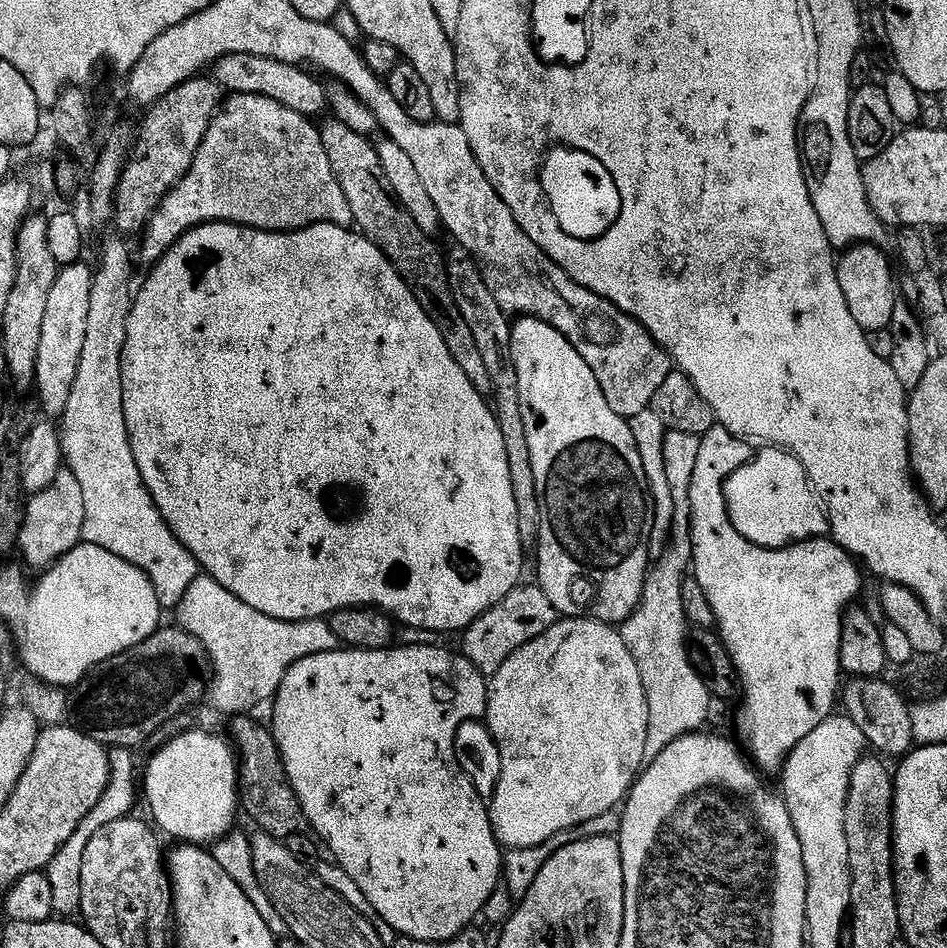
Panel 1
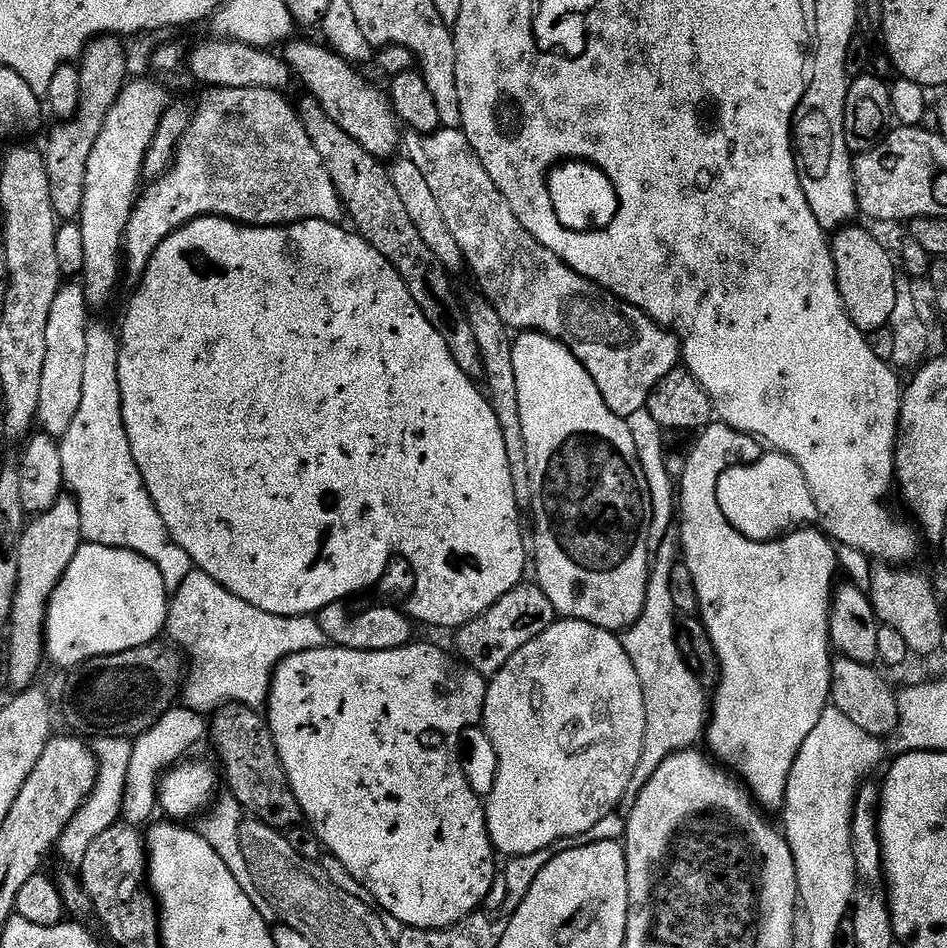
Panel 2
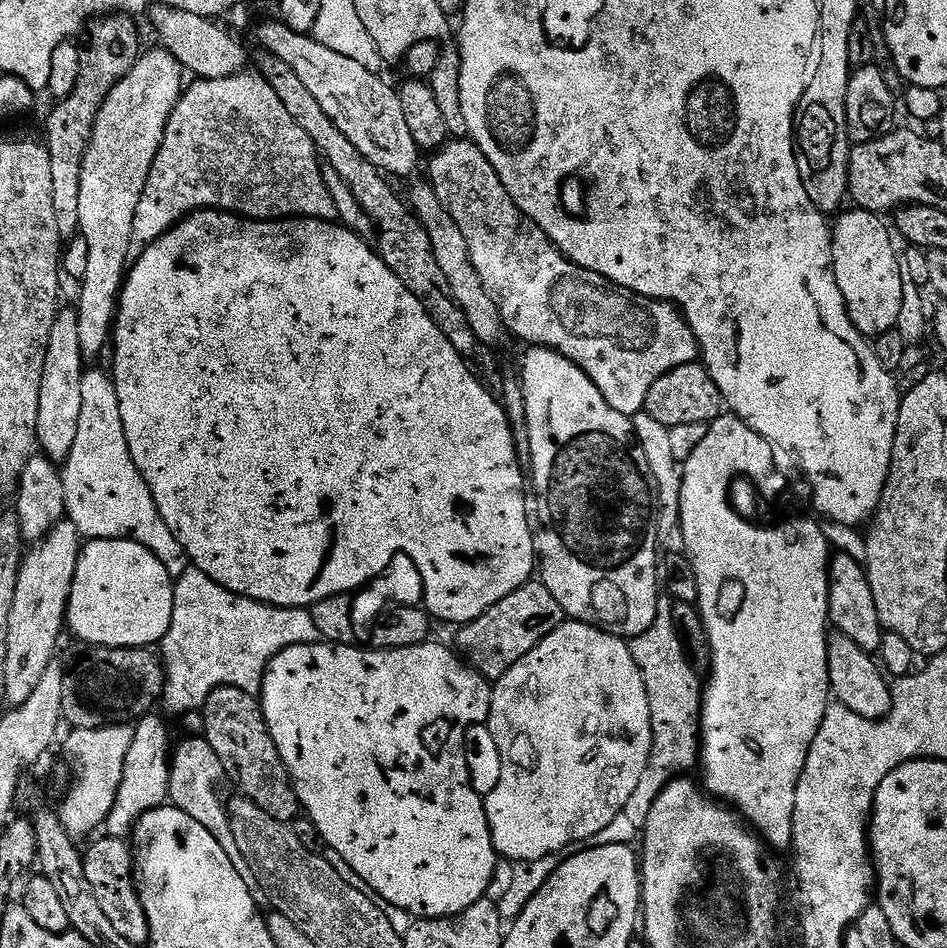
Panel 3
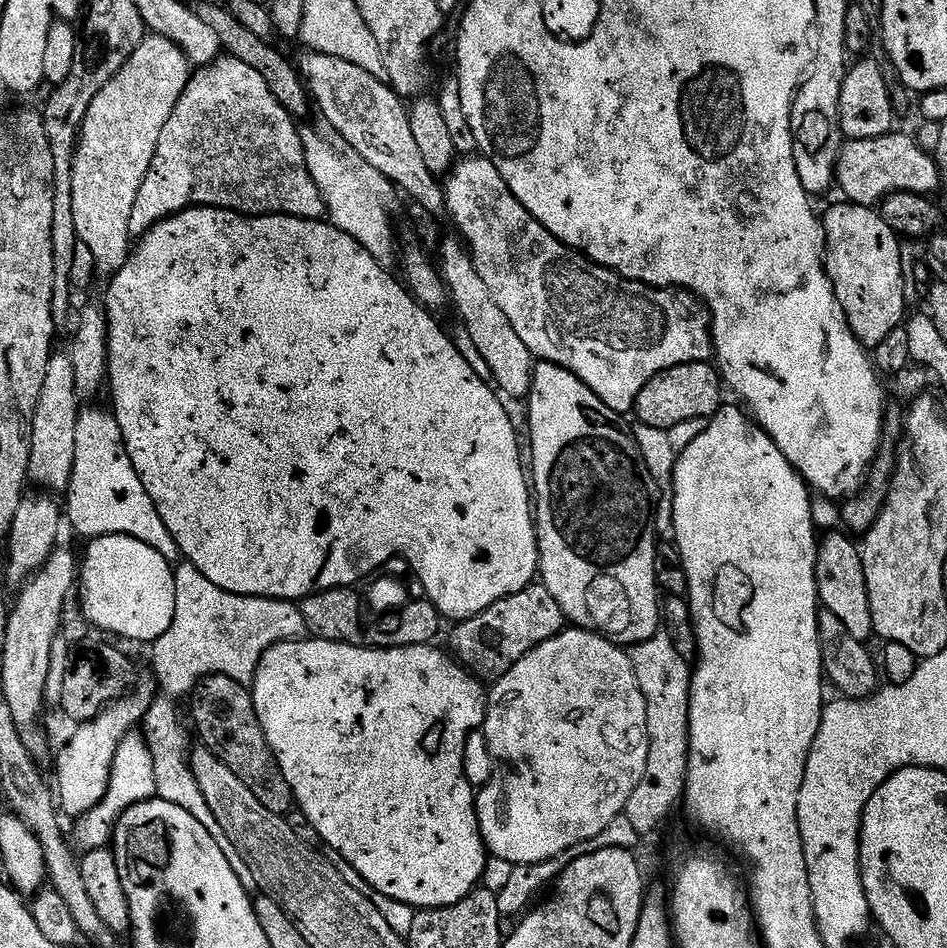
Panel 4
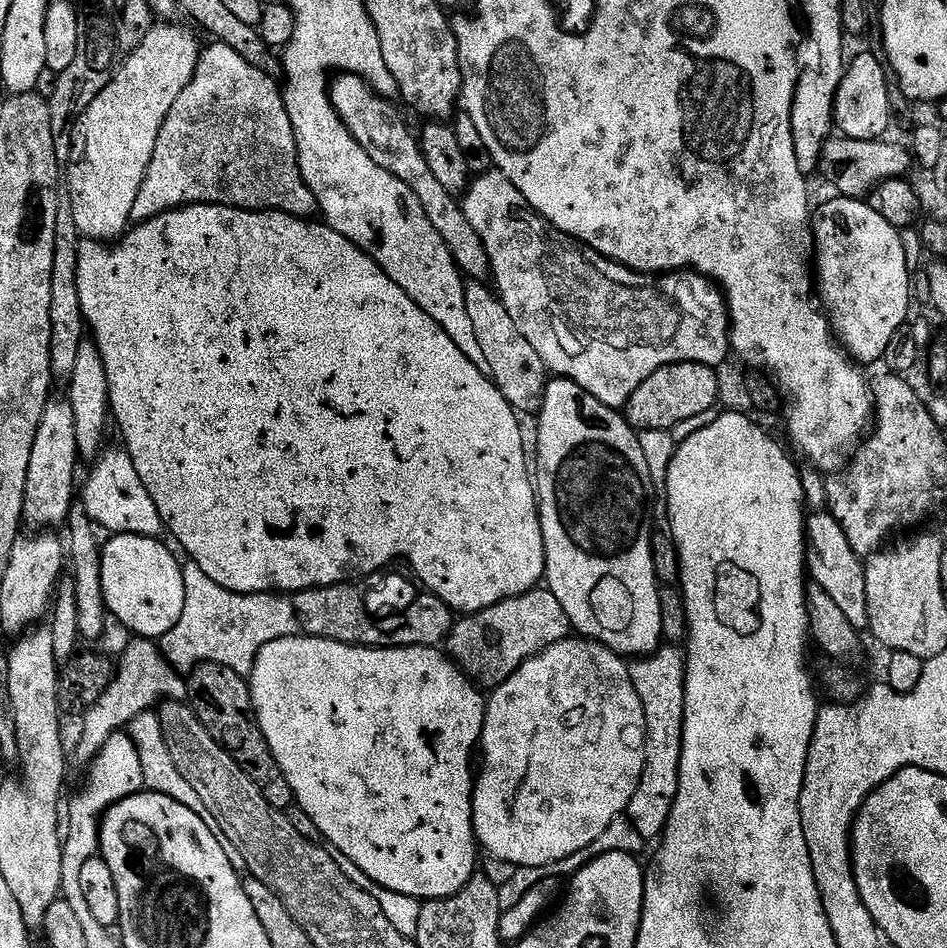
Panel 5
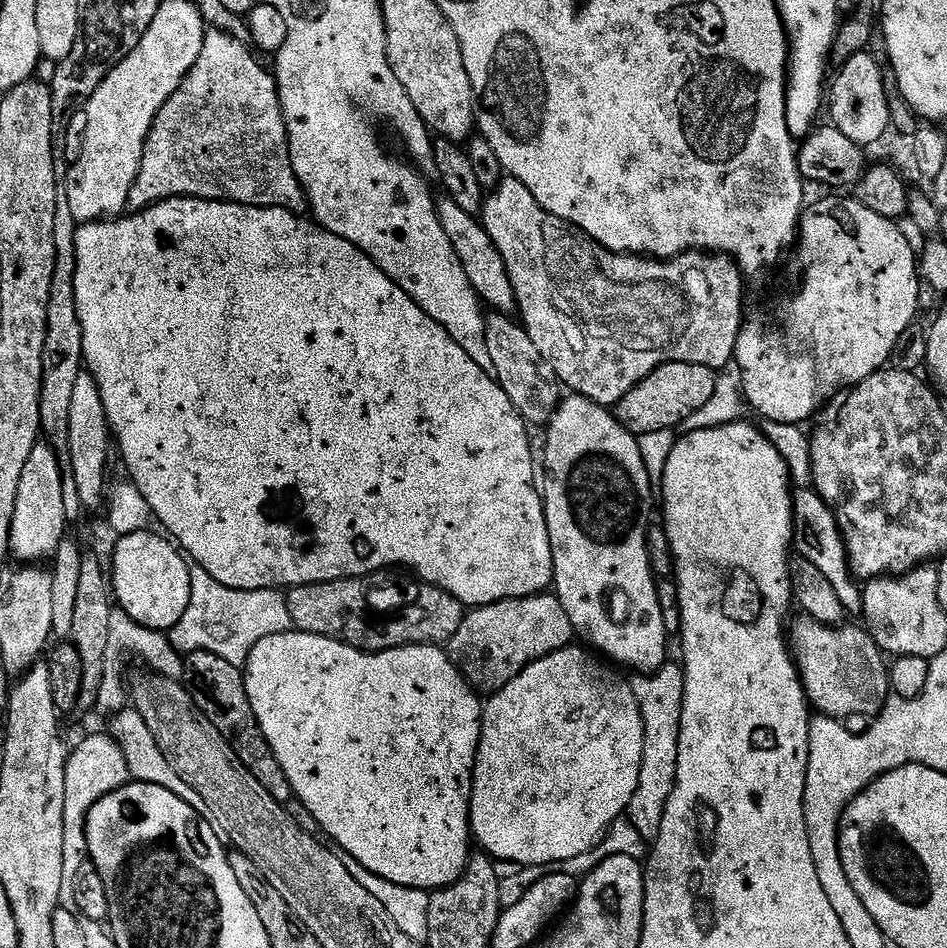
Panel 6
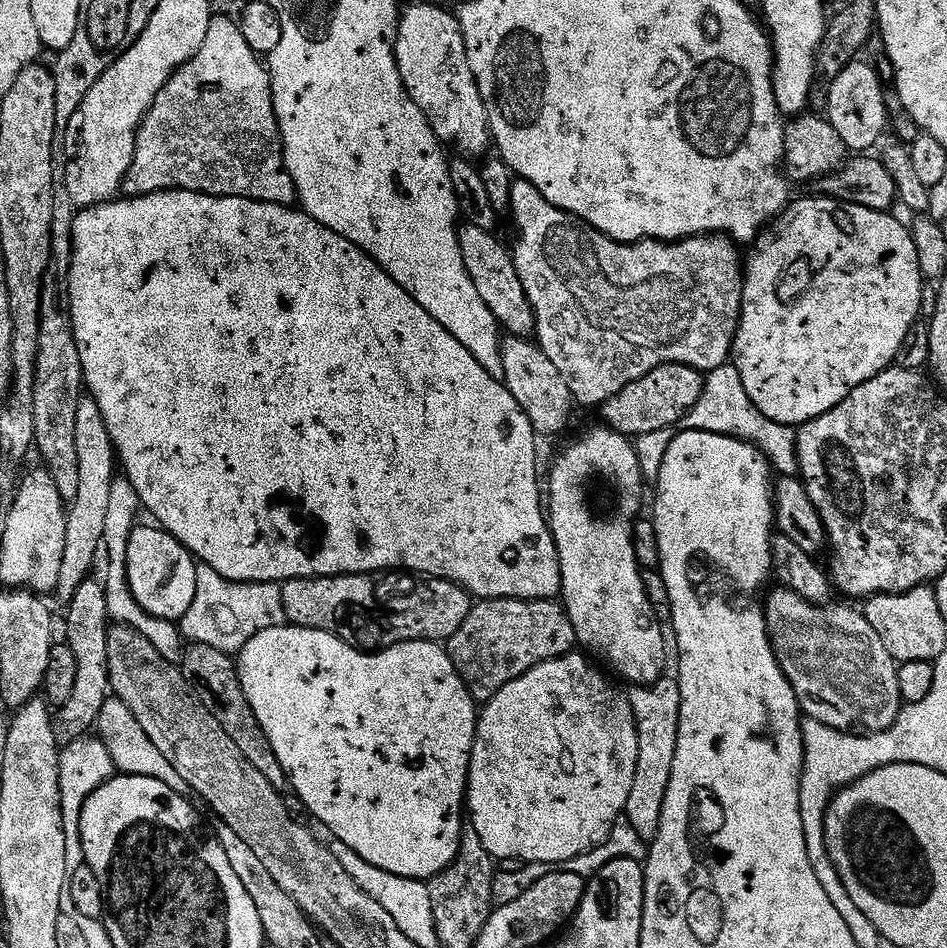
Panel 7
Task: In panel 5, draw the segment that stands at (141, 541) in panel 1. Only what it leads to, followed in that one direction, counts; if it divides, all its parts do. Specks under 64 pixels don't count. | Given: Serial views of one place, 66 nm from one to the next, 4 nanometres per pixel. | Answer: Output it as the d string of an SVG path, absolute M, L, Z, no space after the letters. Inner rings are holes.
M120 446L105 447L95 457L93 464L96 465L93 466L88 481L85 484L83 481L82 484L82 503L93 525L101 529L104 527L108 534L159 537L165 531L165 526L158 514L158 506L154 506L150 490L142 486L142 478L138 478L138 470L134 470L134 462L127 451Z

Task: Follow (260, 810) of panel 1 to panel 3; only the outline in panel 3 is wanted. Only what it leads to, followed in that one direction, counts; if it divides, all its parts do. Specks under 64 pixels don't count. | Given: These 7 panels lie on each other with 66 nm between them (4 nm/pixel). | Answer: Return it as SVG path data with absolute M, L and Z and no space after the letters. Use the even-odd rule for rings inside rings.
M234 686L216 688L210 698L206 698L202 713L203 739L214 750L214 754L218 754L225 777L236 783L235 791L254 802L258 810L270 814L270 818L291 825L301 815L300 799L292 787L288 768L278 754L278 746L274 746L274 738L270 738L261 701L253 693L238 690Z

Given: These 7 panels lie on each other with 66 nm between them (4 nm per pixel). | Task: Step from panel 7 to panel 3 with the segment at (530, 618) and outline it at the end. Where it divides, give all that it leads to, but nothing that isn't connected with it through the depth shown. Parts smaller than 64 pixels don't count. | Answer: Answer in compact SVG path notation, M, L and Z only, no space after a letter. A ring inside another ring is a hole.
M529 582L514 590L514 594L502 598L502 602L490 606L486 614L463 625L457 631L460 633L456 636L455 647L474 671L485 680L495 682L502 679L514 662L530 654L530 650L534 650L542 638L549 636L565 620L562 606L558 606L554 594L550 594L542 582Z

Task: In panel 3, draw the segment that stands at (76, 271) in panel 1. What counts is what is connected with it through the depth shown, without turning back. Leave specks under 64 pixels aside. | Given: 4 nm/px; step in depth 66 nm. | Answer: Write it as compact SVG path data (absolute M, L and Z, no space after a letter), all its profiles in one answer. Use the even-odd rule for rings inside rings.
M64 310L57 311L56 321L54 322L54 330L50 330L50 342L46 350L46 366L42 370L42 394L38 394L38 434L36 435L36 443L39 451L47 456L53 462L62 462L70 454L70 446L74 446L74 437L78 435L78 417L82 415L82 378L86 371L86 361L82 354L82 342L78 339L78 318L75 311Z

